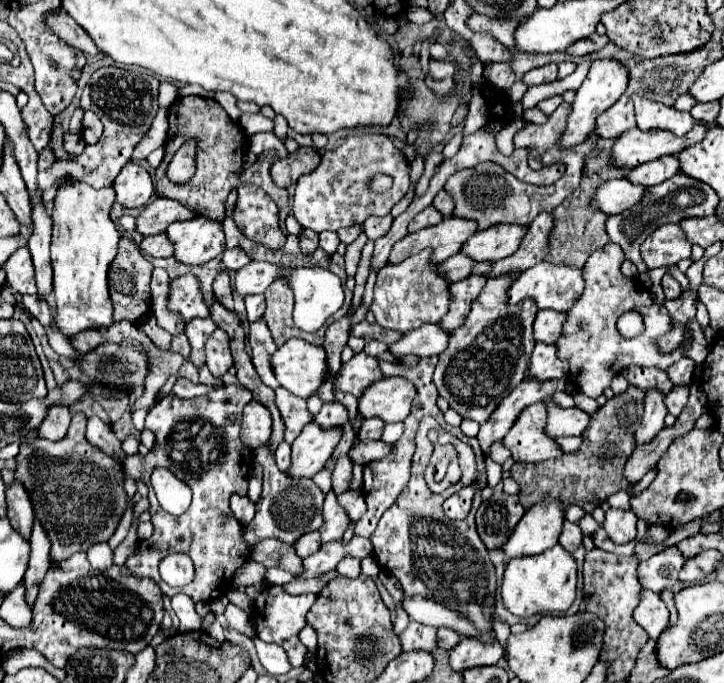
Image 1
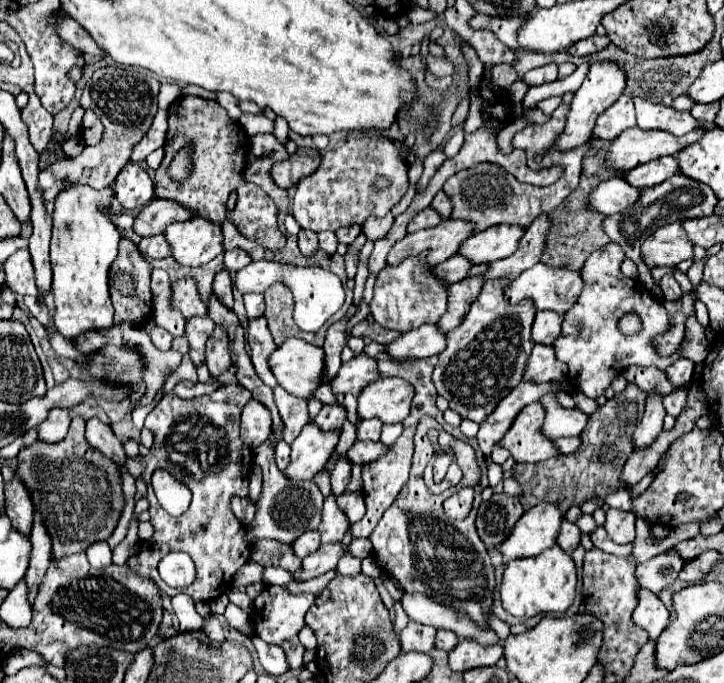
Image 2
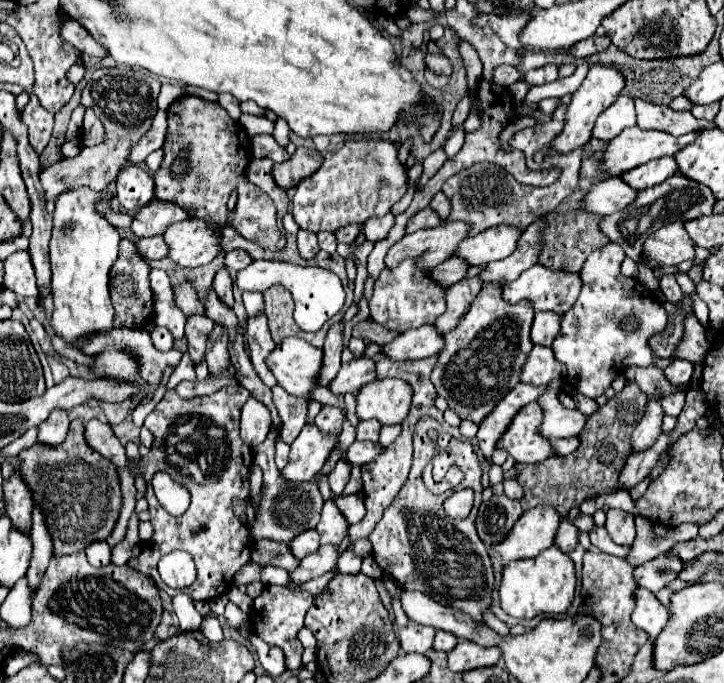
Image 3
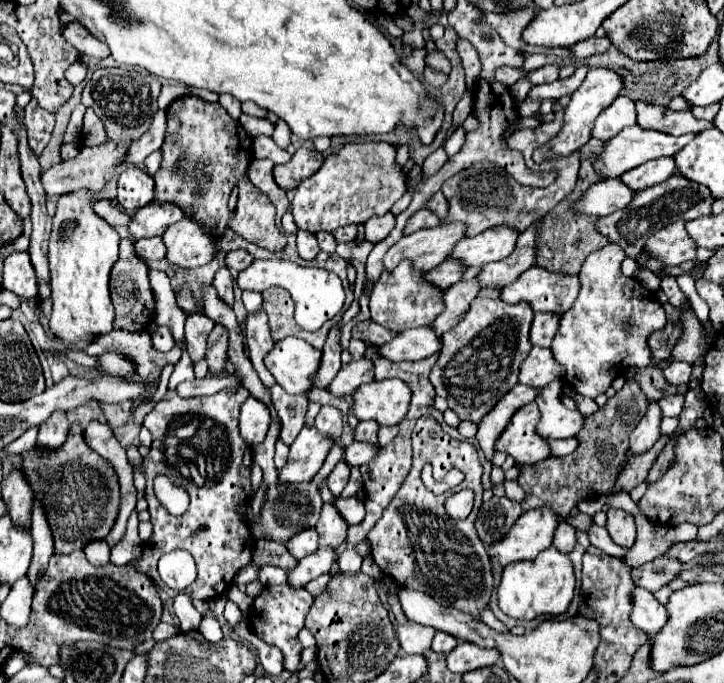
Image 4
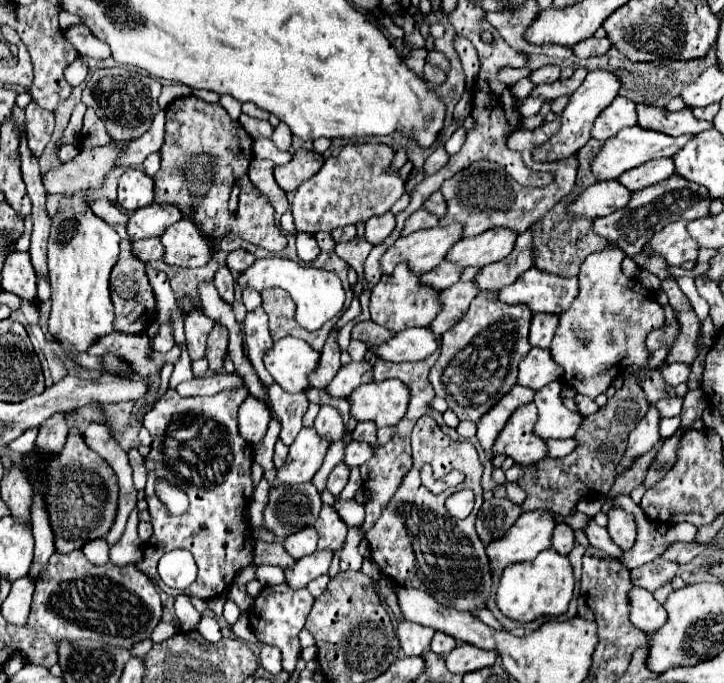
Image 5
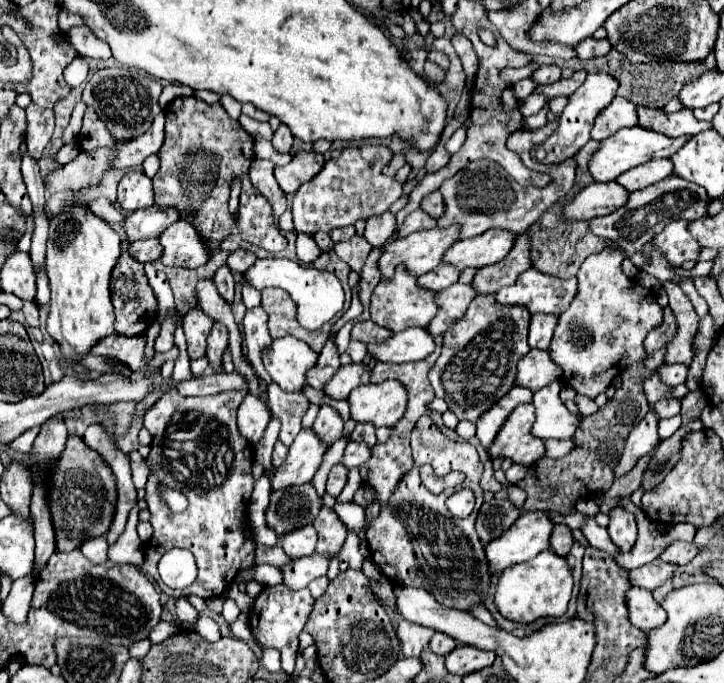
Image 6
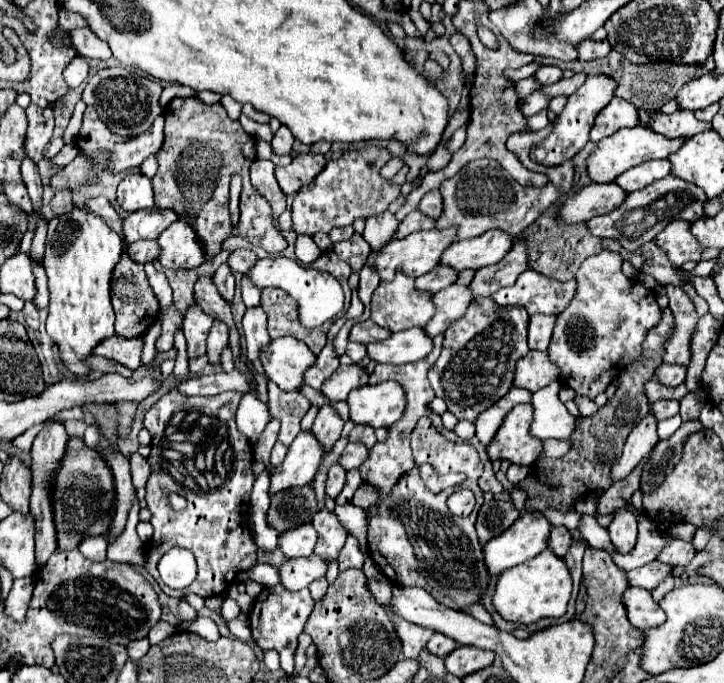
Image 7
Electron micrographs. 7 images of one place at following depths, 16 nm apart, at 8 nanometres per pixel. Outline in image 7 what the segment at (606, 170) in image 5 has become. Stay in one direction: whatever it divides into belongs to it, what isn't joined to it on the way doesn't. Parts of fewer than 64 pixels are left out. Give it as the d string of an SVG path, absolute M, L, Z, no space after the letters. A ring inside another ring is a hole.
M634 126L634 128L624 128L616 132L614 136L608 136L596 144L596 148L590 152L586 158L586 170L592 182L596 184L608 184L612 182L618 174L622 174L626 168L634 168L642 162L654 160L654 158L668 158L672 152L676 152L684 140L670 140L666 136L660 136L658 132L652 132L650 128L644 126Z

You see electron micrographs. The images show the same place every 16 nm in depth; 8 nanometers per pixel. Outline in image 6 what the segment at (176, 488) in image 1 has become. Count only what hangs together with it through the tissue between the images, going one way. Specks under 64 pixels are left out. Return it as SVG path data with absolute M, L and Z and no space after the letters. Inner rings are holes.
M164 490L162 496L164 496L164 500L168 502L168 506L172 508L172 512L182 512L182 510L186 510L186 506L188 506L186 496L180 494L180 492L176 492L176 490Z

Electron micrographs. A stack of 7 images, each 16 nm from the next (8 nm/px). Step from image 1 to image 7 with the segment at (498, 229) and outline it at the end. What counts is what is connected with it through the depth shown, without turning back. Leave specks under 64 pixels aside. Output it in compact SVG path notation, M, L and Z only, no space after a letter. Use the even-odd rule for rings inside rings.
M492 230L470 240L454 242L440 256L440 264L450 266L456 272L462 272L466 268L480 270L484 266L500 262L510 248L512 248L512 236L500 230Z

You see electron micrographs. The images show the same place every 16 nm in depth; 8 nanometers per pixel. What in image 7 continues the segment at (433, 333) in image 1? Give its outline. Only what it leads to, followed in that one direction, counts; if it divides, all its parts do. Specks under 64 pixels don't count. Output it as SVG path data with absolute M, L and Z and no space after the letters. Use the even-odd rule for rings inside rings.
M408 328L404 332L394 332L388 340L374 342L366 346L368 358L376 364L408 364L422 360L432 352L432 338L424 334L422 328Z

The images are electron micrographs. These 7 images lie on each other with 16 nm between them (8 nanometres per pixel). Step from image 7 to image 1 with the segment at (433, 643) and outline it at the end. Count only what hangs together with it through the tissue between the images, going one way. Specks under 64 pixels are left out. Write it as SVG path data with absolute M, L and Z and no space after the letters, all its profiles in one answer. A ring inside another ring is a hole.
M440 628L440 630L438 630L438 648L452 650L458 642L460 642L460 636L458 636L456 632L446 630L446 628Z

